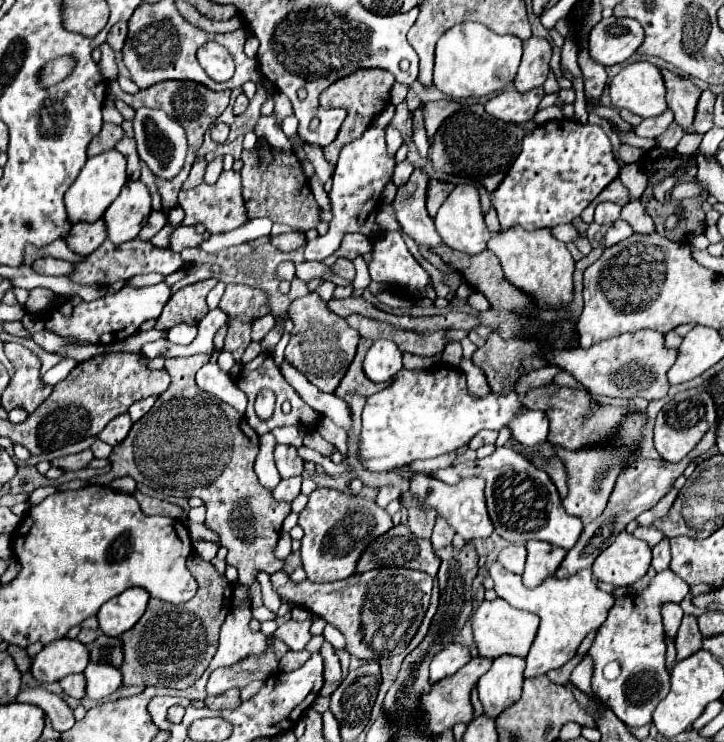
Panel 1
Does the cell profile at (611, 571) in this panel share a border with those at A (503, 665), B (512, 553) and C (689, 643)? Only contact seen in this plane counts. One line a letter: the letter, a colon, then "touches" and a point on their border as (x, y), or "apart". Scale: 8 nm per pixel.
A: apart
B: apart
C: apart

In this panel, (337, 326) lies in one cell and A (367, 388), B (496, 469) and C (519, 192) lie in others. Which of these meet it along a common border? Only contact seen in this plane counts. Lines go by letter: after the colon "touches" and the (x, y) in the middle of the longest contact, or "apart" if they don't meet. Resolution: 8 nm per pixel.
A: touches (349, 366)
B: apart
C: apart

